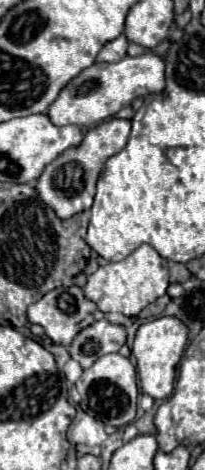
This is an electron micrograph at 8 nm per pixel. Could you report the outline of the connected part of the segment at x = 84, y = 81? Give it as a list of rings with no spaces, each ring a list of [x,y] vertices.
[[[144,53],[140,57],[124,57],[116,63],[94,63],[74,77],[58,95],[58,99],[48,107],[48,117],[54,125],[78,125],[94,127],[100,121],[114,117],[122,107],[130,105],[136,97],[146,97],[150,93],[160,93],[164,89],[164,59],[154,53]]]

